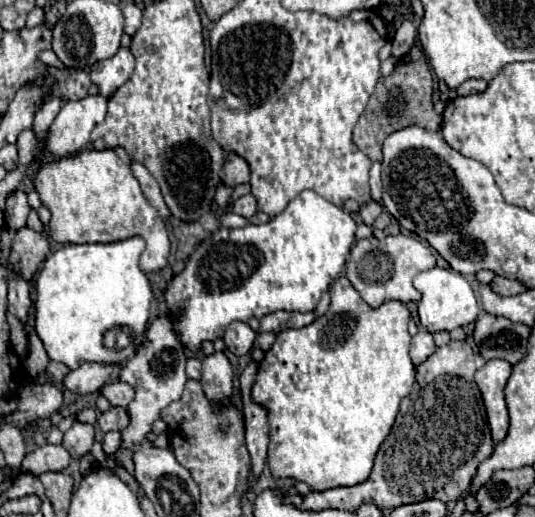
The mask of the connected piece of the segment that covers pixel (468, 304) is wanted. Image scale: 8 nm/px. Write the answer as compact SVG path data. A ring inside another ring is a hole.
M431 268L415 276L413 286L421 292L421 302L419 302L419 320L425 326L427 332L435 334L441 330L451 332L453 328L465 326L469 322L477 320L479 308L477 308L477 298L471 288L471 284L457 272L449 272L443 268Z

